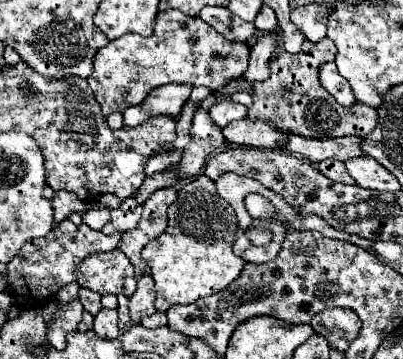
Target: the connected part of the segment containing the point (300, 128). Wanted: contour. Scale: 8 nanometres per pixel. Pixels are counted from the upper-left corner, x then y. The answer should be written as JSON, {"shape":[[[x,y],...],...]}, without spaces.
{"shape":[[[322,38],[320,42],[304,40],[302,52],[288,54],[280,52],[270,60],[270,78],[262,82],[248,82],[244,78],[232,80],[226,84],[222,92],[214,92],[214,96],[232,96],[234,92],[252,94],[252,106],[248,108],[248,118],[266,120],[274,128],[292,132],[304,138],[338,138],[338,136],[368,136],[376,126],[376,110],[370,106],[340,106],[320,84],[318,70],[322,64],[332,62],[336,58],[336,48],[330,38]]]}

